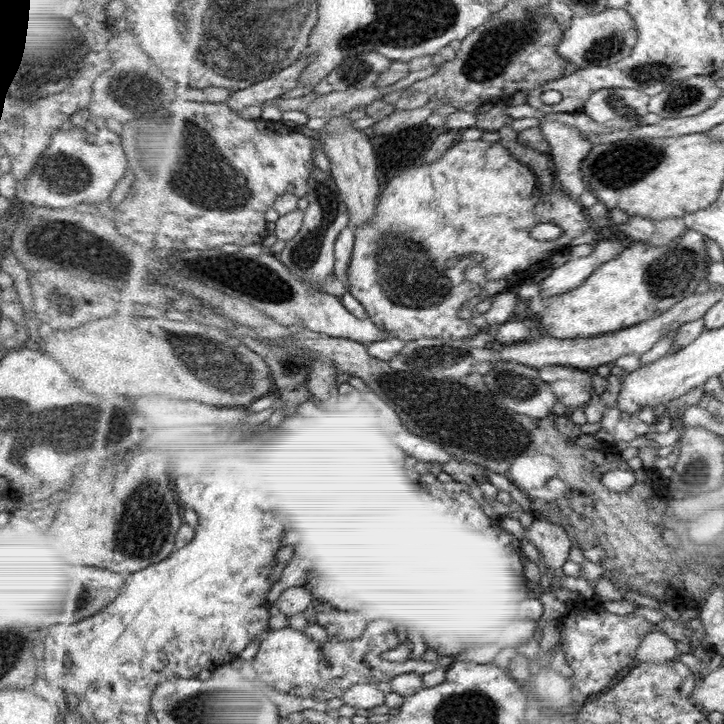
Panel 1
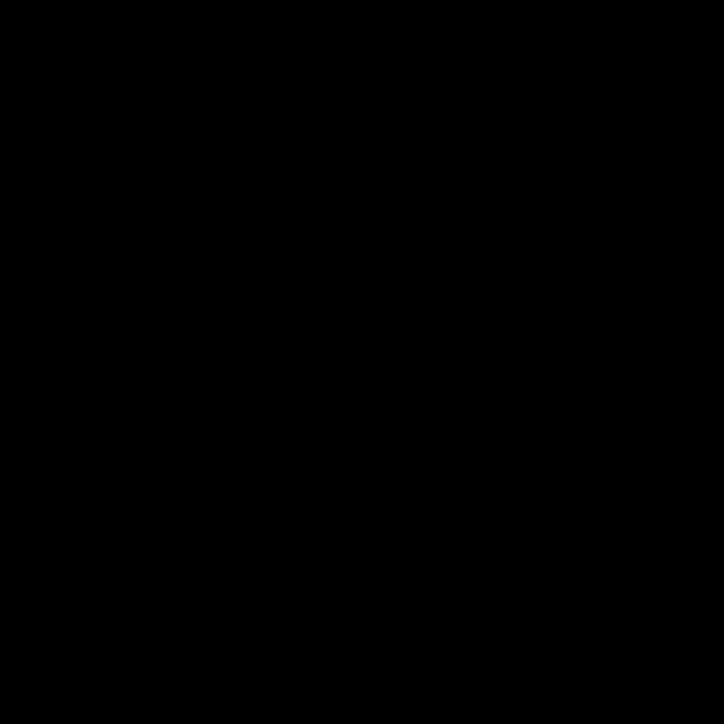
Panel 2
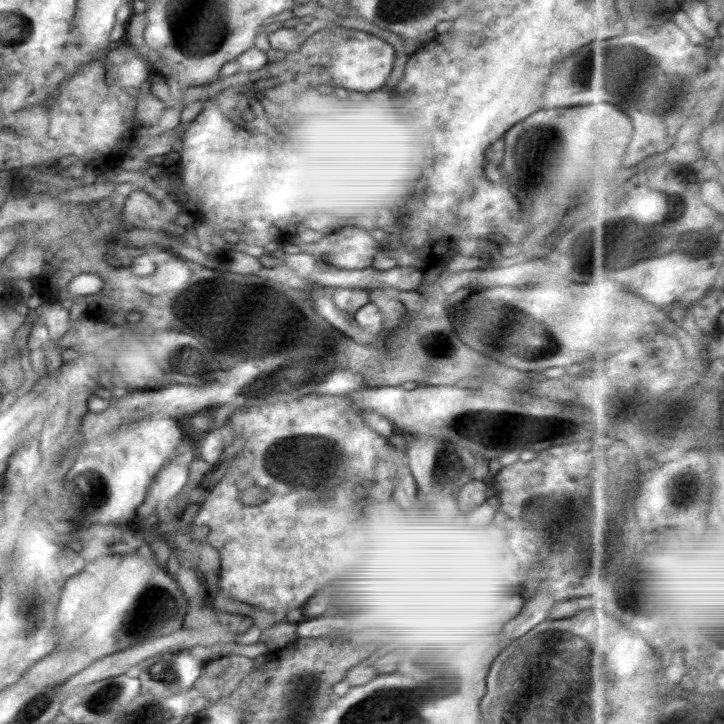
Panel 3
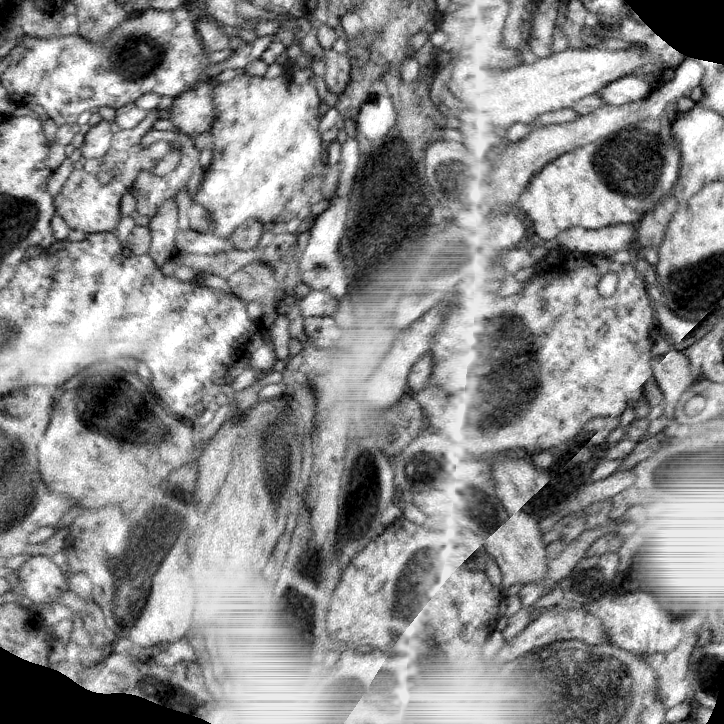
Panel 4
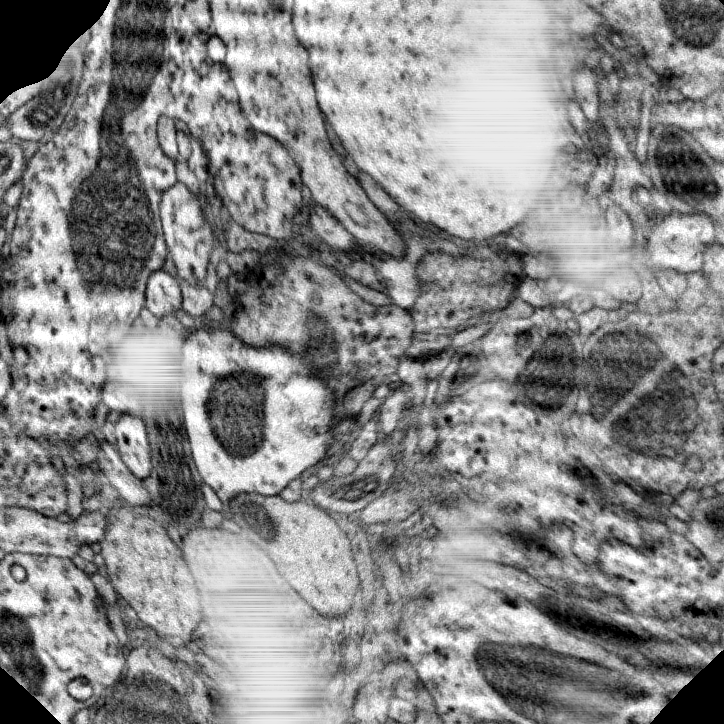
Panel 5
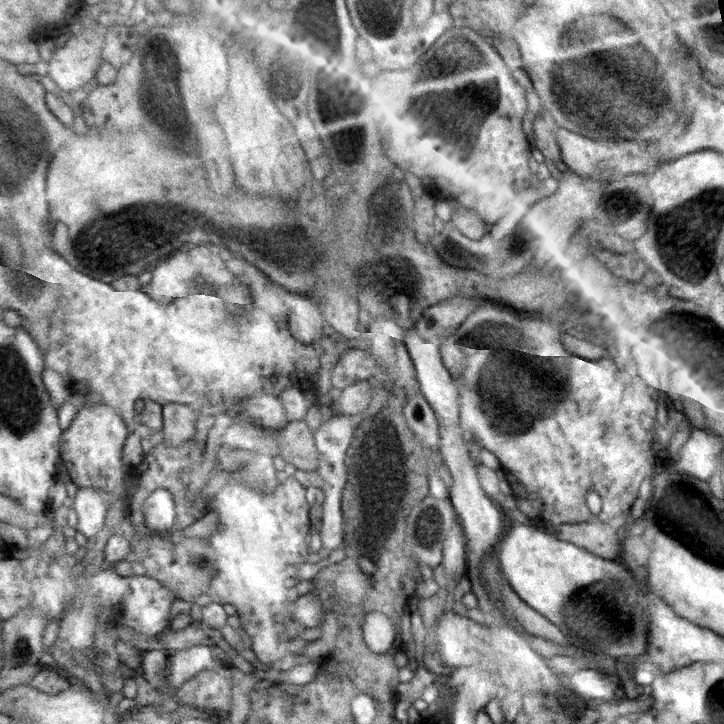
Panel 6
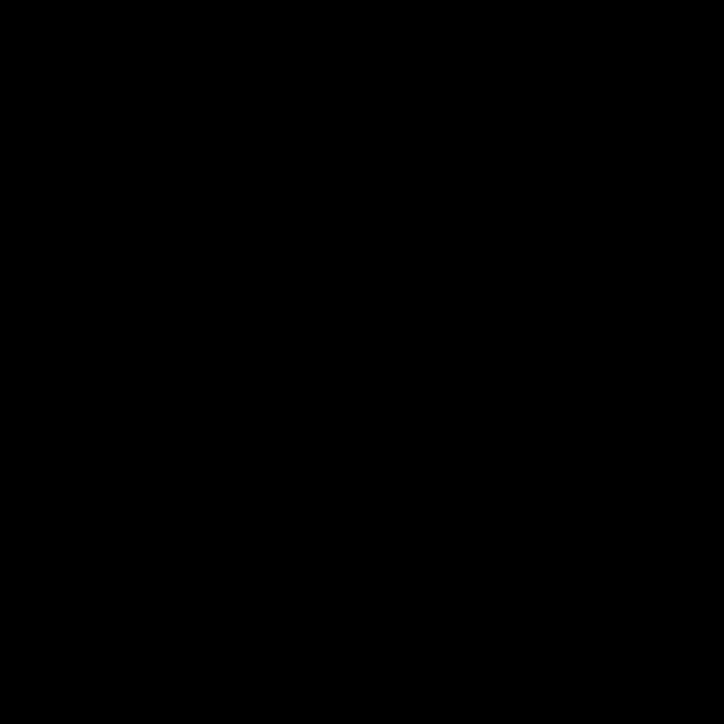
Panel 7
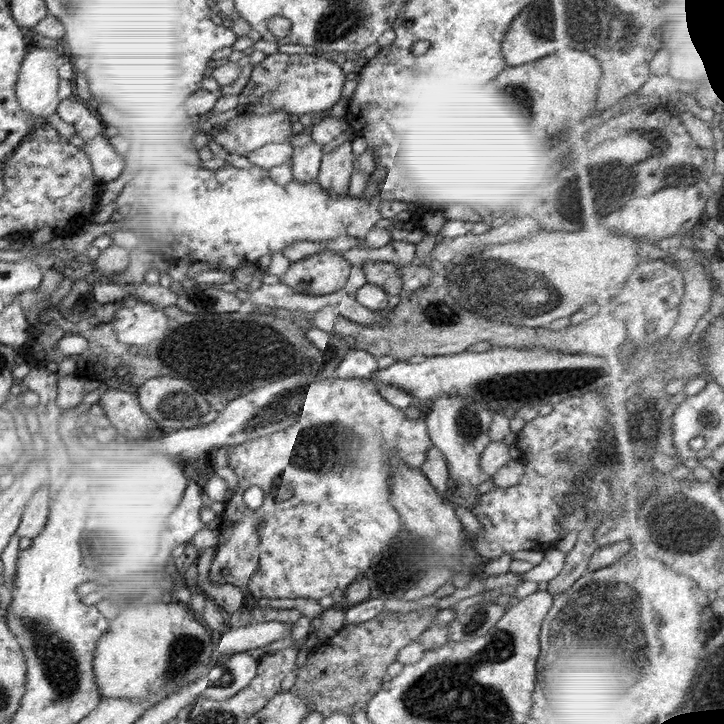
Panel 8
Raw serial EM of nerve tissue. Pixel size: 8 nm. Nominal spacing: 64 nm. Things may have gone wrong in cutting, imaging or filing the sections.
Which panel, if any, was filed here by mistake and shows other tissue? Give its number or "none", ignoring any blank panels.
5

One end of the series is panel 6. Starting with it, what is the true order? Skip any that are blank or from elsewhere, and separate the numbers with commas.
6, 4, 1, 3, 8

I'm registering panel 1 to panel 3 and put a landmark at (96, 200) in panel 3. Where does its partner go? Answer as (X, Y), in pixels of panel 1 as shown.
(598, 563)

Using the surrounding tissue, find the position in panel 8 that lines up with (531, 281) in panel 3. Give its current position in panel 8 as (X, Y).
(525, 237)

